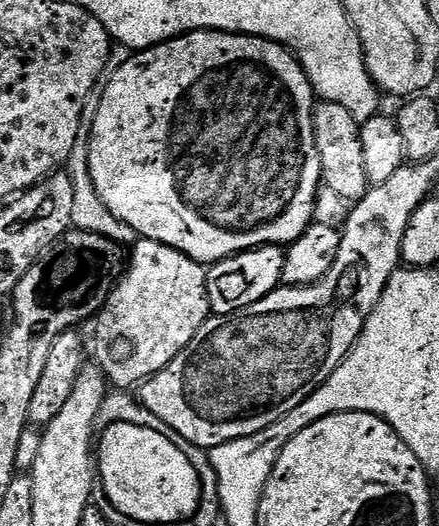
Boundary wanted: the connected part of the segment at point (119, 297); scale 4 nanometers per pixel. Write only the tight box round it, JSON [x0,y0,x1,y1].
[96,238,210,389]

